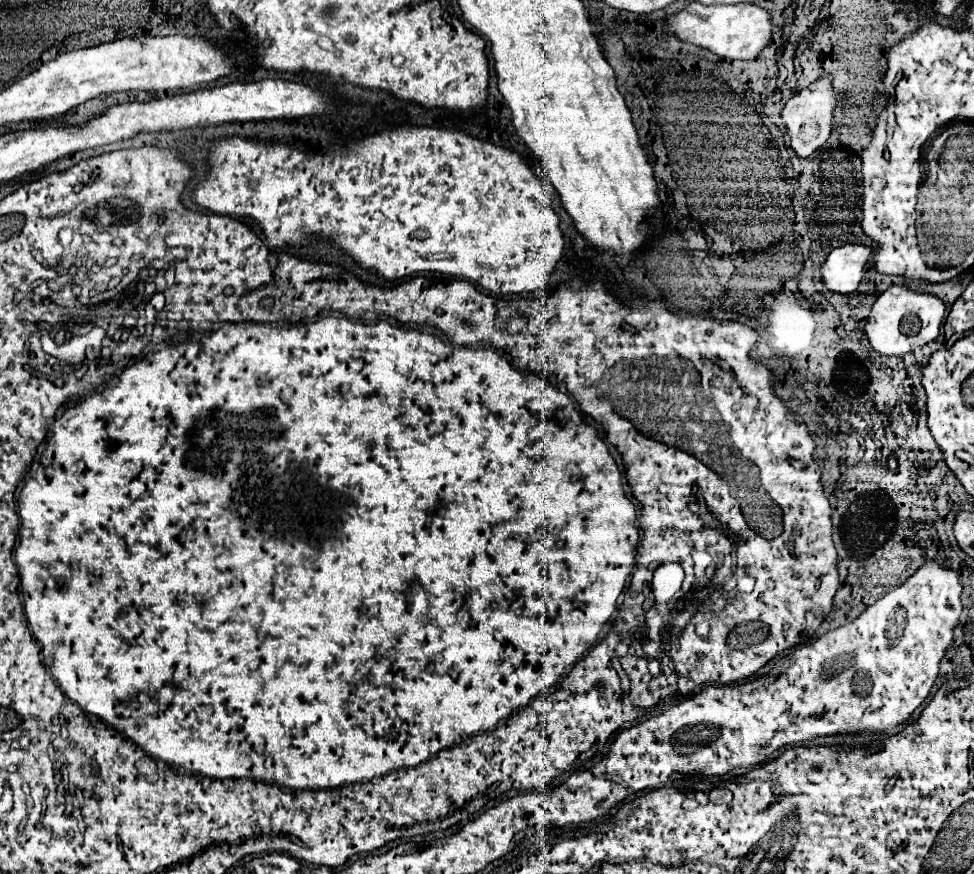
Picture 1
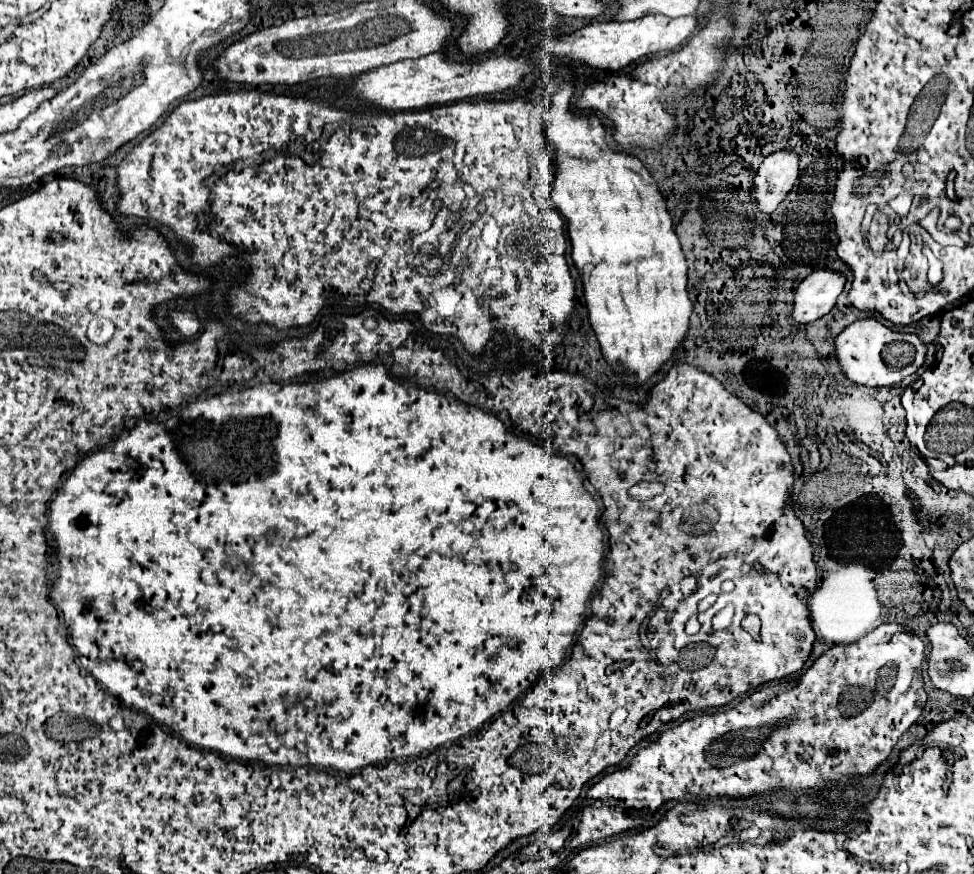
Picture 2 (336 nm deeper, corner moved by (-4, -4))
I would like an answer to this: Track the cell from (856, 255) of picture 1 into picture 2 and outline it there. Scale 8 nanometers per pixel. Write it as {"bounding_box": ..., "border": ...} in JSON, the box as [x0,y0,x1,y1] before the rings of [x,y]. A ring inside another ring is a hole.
{"bounding_box":[792,270,846,324],"border":[[[814,270],[802,280],[794,296],[792,318],[798,324],[808,324],[836,306],[836,298],[844,290],[846,276],[838,270]]]}

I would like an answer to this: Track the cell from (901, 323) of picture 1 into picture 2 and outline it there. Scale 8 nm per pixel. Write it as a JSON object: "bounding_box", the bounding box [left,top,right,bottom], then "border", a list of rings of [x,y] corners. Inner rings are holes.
{"bounding_box":[836,316,928,386],"border":[[[870,316],[870,318],[862,318],[862,320],[856,320],[852,322],[842,334],[836,336],[836,356],[840,360],[840,366],[842,366],[842,372],[854,382],[854,384],[864,384],[864,386],[892,386],[892,384],[898,384],[902,382],[906,376],[914,374],[922,364],[924,364],[924,358],[926,358],[926,350],[928,350],[928,344],[924,344],[920,340],[920,336],[916,334],[902,334],[902,332],[896,332],[888,326],[884,326],[878,318]],[[890,342],[908,342],[916,348],[916,354],[914,354],[914,362],[908,364],[906,368],[894,368],[890,364],[886,364],[882,360],[882,350],[886,344]]]}

